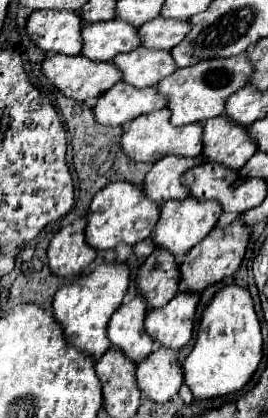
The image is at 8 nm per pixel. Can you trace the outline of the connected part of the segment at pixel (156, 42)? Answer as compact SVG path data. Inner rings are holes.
M155 17L153 21L141 25L139 29L141 47L147 49L171 49L189 31L189 21L175 21L175 19L163 19Z

